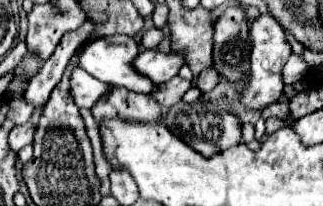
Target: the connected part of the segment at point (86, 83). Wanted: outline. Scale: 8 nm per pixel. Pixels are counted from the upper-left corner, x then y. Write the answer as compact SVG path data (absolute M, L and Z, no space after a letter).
M75 66L75 70L71 72L71 96L79 108L91 108L105 92L107 84L99 82L83 68Z

